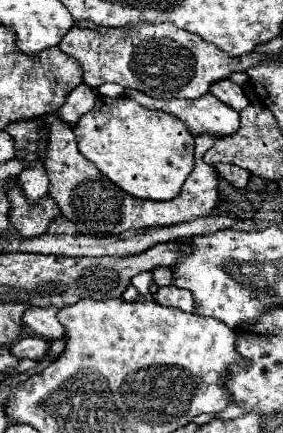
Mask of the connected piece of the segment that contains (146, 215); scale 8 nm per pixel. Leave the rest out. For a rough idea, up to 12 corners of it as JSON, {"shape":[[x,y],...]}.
{"shape":[[47,115],[49,195],[83,235],[185,223],[217,211],[219,175],[203,161],[171,201],[135,199]]}

